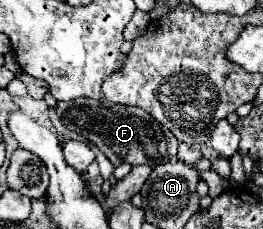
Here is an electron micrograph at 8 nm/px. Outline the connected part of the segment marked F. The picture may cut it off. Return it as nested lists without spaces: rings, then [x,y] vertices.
[[[76,98],[70,102],[58,102],[54,112],[64,122],[66,128],[96,144],[114,166],[120,166],[122,162],[128,162],[132,166],[134,164],[158,166],[162,162],[170,162],[176,158],[178,140],[168,132],[168,128],[158,124],[158,120],[154,120],[142,108],[112,104],[106,100]]]

